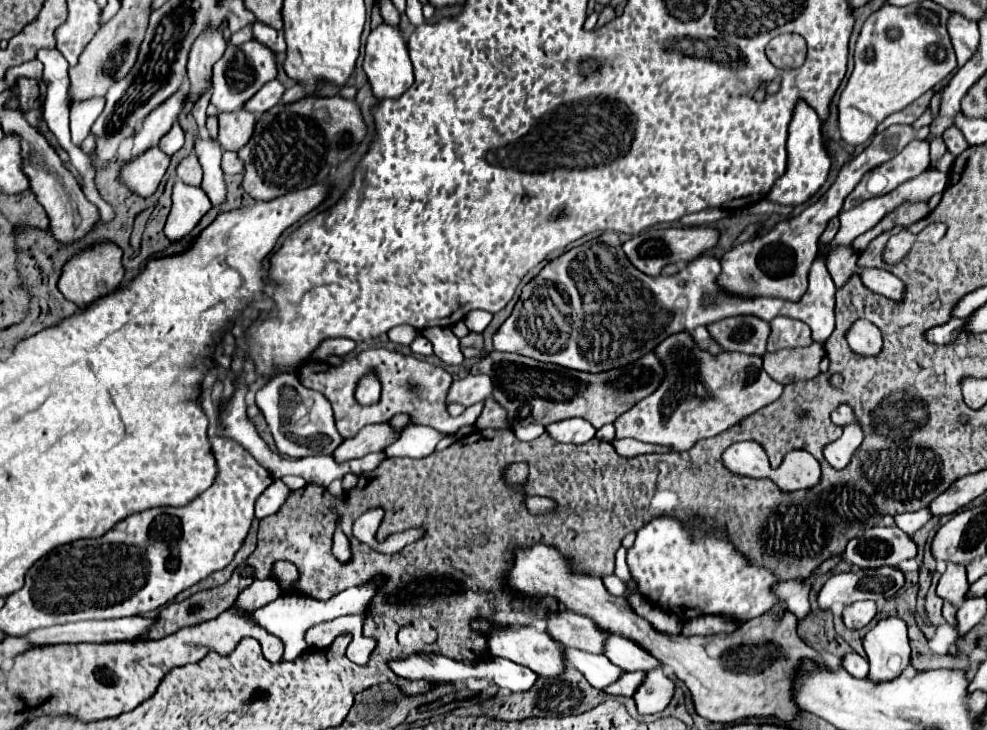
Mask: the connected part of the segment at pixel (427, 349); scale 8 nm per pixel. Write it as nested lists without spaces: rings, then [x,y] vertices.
[[[417,336],[413,340],[413,344],[411,344],[411,350],[415,354],[423,354],[423,356],[431,356],[433,354],[433,346],[431,346],[431,342],[425,336]]]

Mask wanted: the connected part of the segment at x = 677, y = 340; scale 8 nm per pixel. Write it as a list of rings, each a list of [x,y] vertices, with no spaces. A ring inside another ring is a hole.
[[[679,332],[679,334],[665,338],[655,348],[655,352],[663,362],[667,376],[665,376],[663,384],[659,386],[659,390],[655,390],[651,396],[647,396],[645,400],[641,400],[629,412],[621,414],[615,420],[617,438],[635,438],[635,440],[649,442],[649,444],[669,446],[671,452],[691,450],[695,446],[695,442],[699,442],[701,438],[713,438],[713,436],[721,434],[723,430],[729,430],[733,424],[739,424],[741,420],[749,418],[757,410],[775,402],[783,392],[784,386],[773,380],[763,370],[759,356],[729,354],[729,352],[711,356],[709,352],[701,350],[687,332]]]

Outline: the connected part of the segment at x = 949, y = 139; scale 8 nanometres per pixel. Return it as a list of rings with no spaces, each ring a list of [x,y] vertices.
[[[951,126],[949,130],[945,130],[945,146],[955,157],[965,151],[969,145],[965,143],[965,138],[959,128]]]

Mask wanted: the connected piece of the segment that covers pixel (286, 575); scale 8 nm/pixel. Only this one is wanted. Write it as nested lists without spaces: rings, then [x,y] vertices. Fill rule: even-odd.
[[[275,562],[275,578],[283,590],[291,590],[293,580],[297,580],[297,568],[291,562]]]

